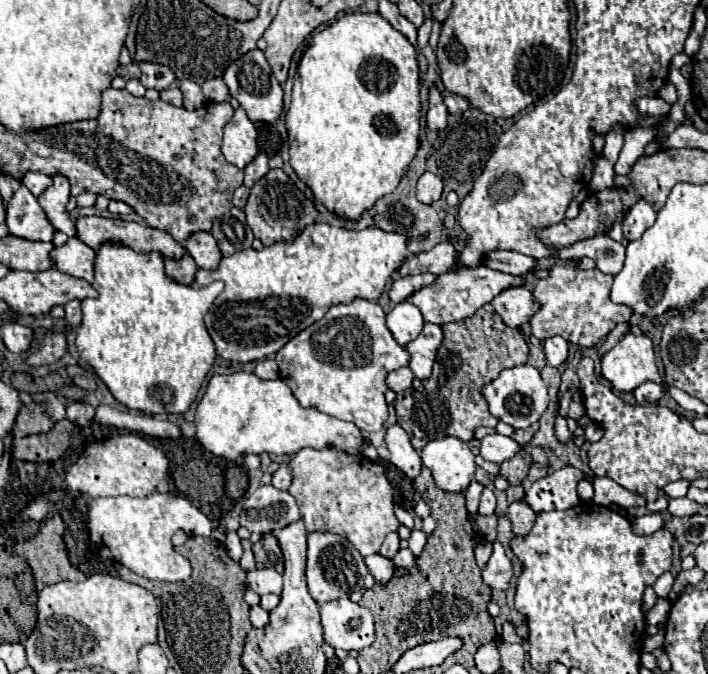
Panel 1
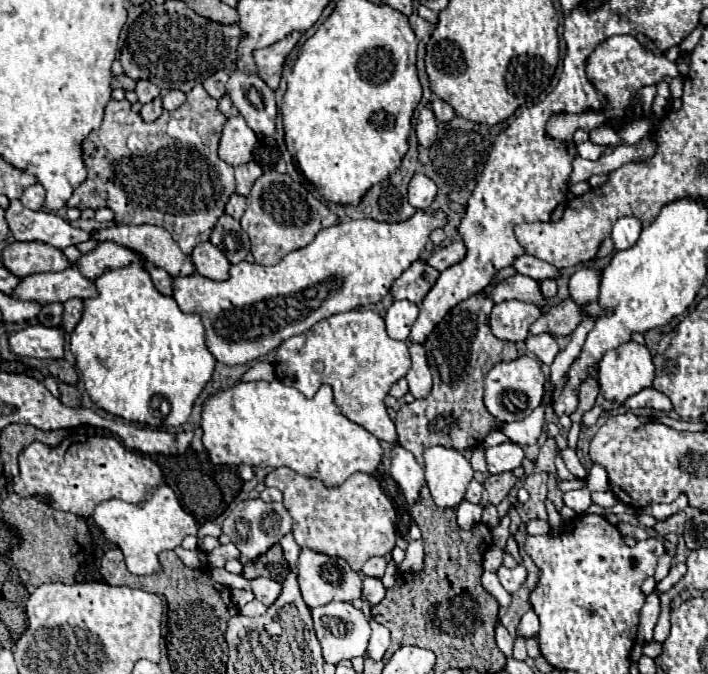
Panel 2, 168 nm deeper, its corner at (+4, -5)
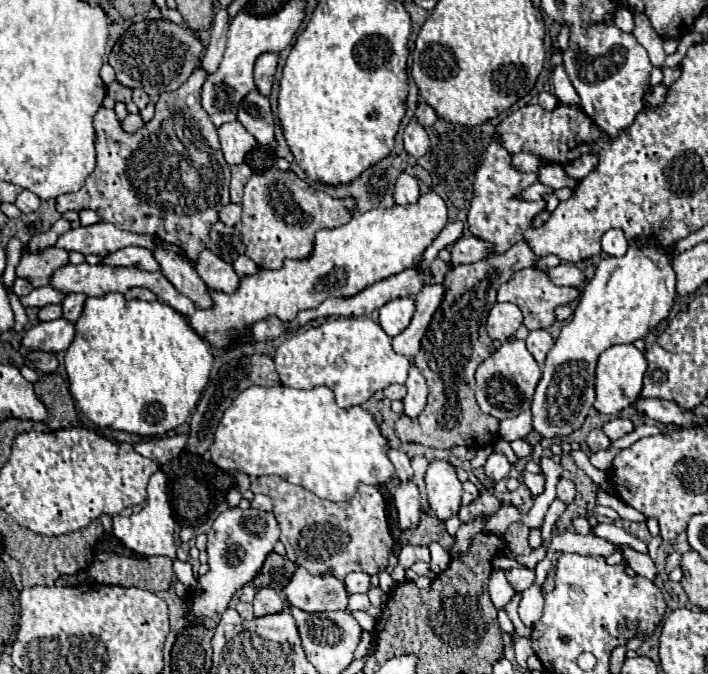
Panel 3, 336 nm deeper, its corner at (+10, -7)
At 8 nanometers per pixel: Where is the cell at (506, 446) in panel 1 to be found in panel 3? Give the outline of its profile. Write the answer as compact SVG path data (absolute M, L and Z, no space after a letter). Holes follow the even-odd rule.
M491 454L485 462L485 474L487 478L493 478L493 480L503 480L511 470L511 462L507 460L505 454Z

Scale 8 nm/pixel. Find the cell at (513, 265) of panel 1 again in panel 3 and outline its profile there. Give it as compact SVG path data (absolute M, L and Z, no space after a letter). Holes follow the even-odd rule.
M559 264L559 266L555 266L555 268L547 268L547 270L543 270L547 276L549 276L549 280L553 282L553 284L557 284L557 286L579 286L581 282L583 282L583 272L577 268L577 266L573 266L573 264Z

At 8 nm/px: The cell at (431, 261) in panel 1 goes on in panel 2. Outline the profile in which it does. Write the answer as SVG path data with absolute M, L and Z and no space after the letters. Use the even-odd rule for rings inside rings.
M453 242L453 244L441 248L439 252L431 254L427 258L427 264L431 264L433 268L437 268L441 272L441 270L445 270L445 268L461 262L463 258L465 258L465 244L463 242Z

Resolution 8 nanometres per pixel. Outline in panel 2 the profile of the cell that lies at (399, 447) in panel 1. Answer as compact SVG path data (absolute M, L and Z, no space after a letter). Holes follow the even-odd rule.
M403 446L393 448L391 476L403 490L407 504L413 506L419 500L419 492L425 484L425 474L423 474L423 466L417 464L415 456L409 450L405 450Z

